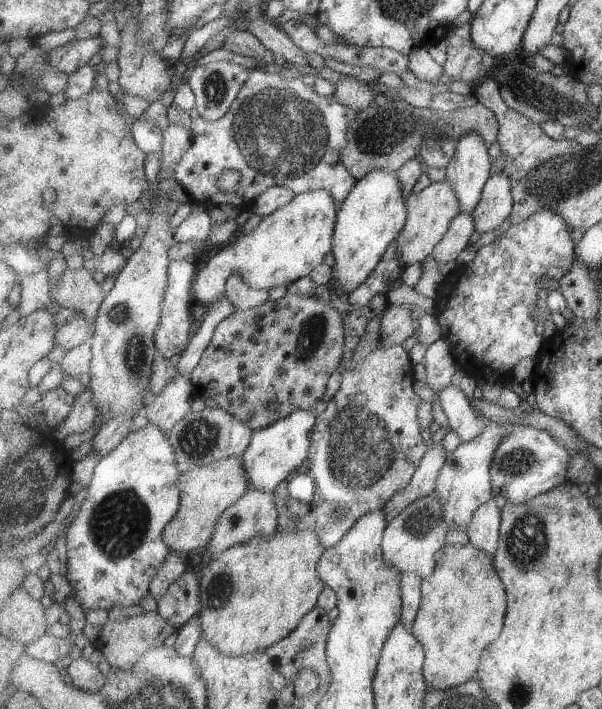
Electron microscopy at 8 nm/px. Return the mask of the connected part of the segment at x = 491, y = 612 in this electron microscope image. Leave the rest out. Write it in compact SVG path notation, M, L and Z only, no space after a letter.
M446 544L439 553L436 554L436 569L433 576L424 578L422 580L422 603L419 614L412 626L412 633L421 641L426 652L426 659L424 664L424 677L429 687L438 691L452 689L459 685L465 684L467 681L477 677L480 669L481 659L484 650L488 648L492 642L495 642L501 636L503 626L505 624L505 614L507 614L507 592L503 586L503 580L499 578L500 574L496 570L493 556L487 554L485 551L479 550L476 546L470 544L461 546L458 544Z

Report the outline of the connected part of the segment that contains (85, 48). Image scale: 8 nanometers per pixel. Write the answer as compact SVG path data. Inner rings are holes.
M99 35L92 39L73 40L65 45L51 49L48 56L49 64L59 72L73 74L81 67L89 64L89 60L104 49L103 38Z

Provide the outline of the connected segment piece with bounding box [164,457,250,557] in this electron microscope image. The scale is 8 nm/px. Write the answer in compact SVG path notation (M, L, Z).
M227 457L209 466L196 466L180 476L181 500L176 517L165 527L164 541L171 552L184 557L193 550L205 548L212 540L222 514L250 490L248 472L241 457Z

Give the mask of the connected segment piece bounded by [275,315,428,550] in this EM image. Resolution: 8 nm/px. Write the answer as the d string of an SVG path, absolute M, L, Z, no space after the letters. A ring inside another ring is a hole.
M379 315L369 322L361 344L355 349L351 366L348 366L348 370L342 375L339 390L327 402L327 408L316 418L308 460L294 473L309 475L315 479L315 498L310 503L294 499L288 489L292 476L283 481L275 492L277 510L280 514L279 530L291 532L314 530L326 550L341 542L361 517L376 510L383 510L395 494L405 490L428 453L423 435L424 429L419 420L422 400L413 390L414 362L410 352L403 346L382 346L380 331L382 316ZM341 511L347 511L344 519L338 518Z

